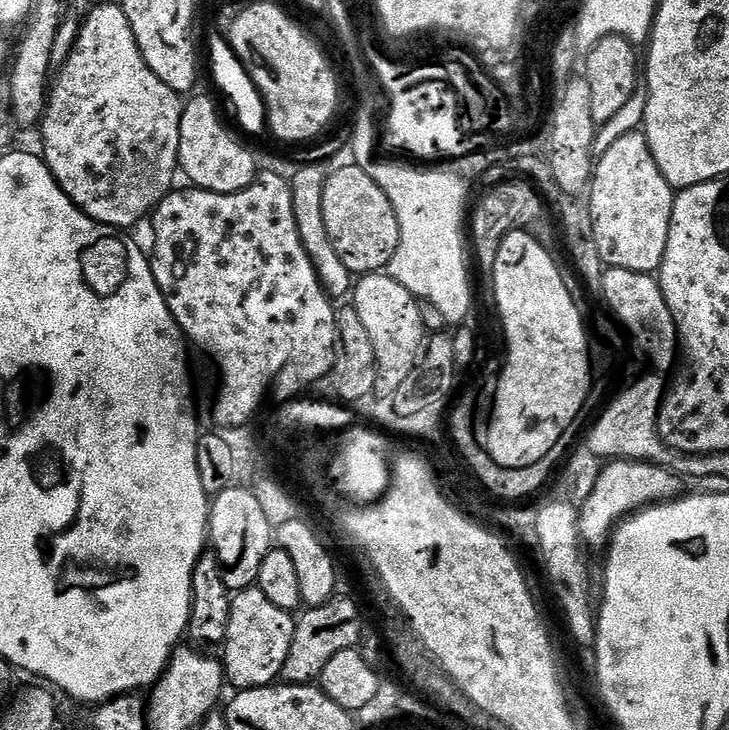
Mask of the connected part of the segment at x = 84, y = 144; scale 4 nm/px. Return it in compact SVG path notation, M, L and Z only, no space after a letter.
M112 2L112 4L100 4L97 3L95 7L88 13L84 18L84 23L80 26L80 33L76 39L76 44L72 48L70 58L66 58L66 62L61 68L55 73L54 79L50 84L50 91L48 94L48 103L44 110L44 119L39 125L38 132L44 135L44 152L42 151L42 159L47 164L49 170L54 174L54 178L60 184L60 189L75 202L79 208L86 213L92 220L98 221L100 224L106 224L109 228L117 230L125 230L124 228L132 228L140 219L147 217L149 213L155 209L156 205L168 195L169 192L173 191L174 185L172 184L176 180L176 172L178 176L178 169L180 168L180 127L182 126L182 114L184 113L185 101L182 99L181 93L170 90L170 86L166 86L166 82L162 82L162 78L158 78L158 74L154 74L154 70L150 70L150 66L144 61L144 56L140 53L140 47L138 42L134 38L134 30L130 26L130 22L126 18L123 8L120 7L119 3Z

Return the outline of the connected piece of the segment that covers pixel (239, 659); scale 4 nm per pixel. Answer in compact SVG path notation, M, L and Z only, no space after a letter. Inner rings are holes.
M255 586L244 588L235 593L230 606L230 626L226 630L226 638L222 645L222 663L224 674L229 685L233 689L243 690L245 688L266 688L281 679L280 671L286 662L286 654L290 654L290 642L294 642L294 630L296 620L293 613L282 610L262 594L262 590Z

